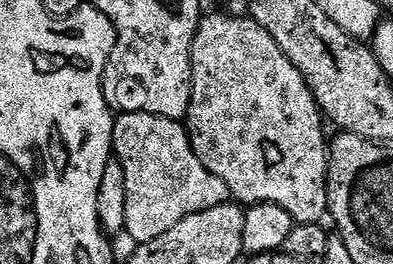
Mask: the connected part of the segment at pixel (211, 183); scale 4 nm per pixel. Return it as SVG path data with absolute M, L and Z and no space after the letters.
M119 113L115 117L111 147L125 171L125 232L140 243L165 235L169 227L181 223L181 219L189 215L197 215L197 211L209 211L209 207L217 207L229 200L225 183L197 159L183 121L148 113Z

